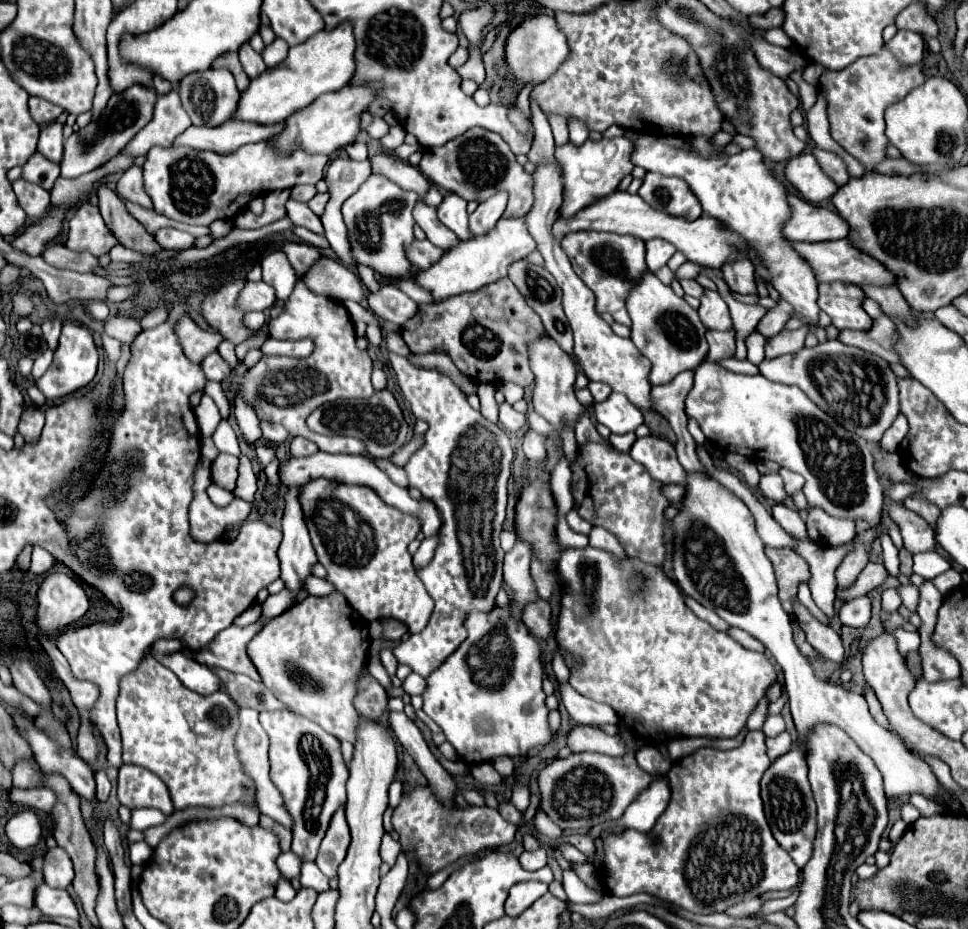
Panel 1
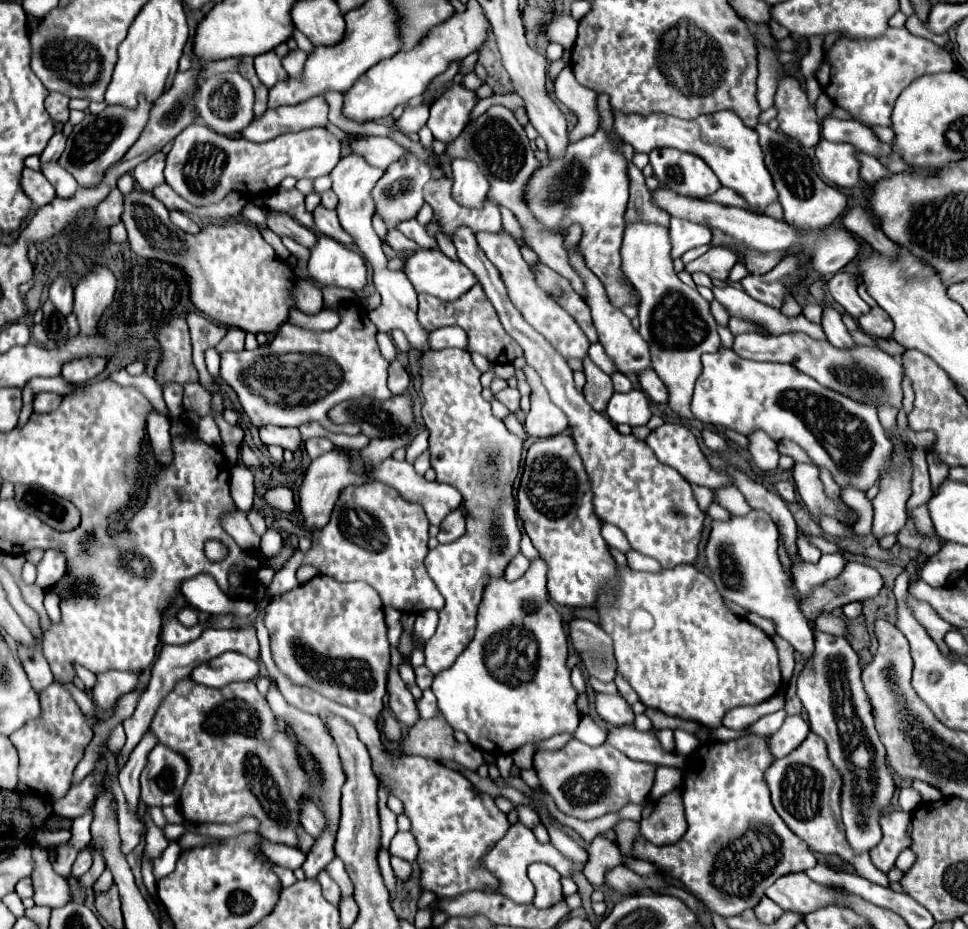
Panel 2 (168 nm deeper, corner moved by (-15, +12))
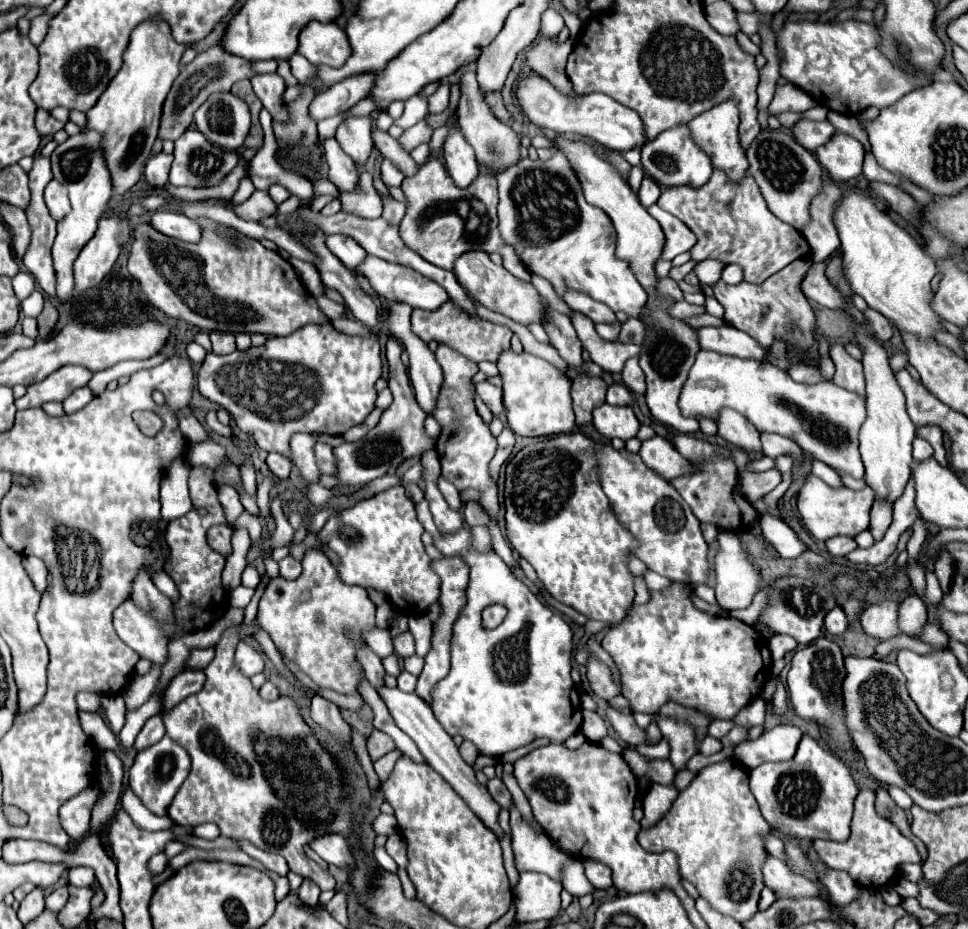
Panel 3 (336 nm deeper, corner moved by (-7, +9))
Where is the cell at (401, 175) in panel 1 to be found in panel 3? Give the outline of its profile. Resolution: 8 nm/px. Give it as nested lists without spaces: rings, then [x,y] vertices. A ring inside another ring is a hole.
[[[348,118],[336,130],[336,140],[340,148],[352,156],[352,160],[360,166],[366,166],[372,150],[372,128],[368,128],[368,118]]]

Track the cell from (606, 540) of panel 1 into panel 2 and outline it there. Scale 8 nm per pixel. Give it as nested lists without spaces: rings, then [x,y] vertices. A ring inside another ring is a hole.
[[[634,549],[628,551],[626,557],[628,557],[628,567],[630,567],[630,569],[636,569],[636,571],[650,571],[650,573],[660,573],[660,571],[662,571],[662,565],[660,565],[656,559],[646,557],[646,555],[642,555],[642,553],[634,551]]]

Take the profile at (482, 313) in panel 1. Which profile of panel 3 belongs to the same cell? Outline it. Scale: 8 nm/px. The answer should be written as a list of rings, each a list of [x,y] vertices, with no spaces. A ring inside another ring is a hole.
[[[448,300],[446,304],[442,304],[438,310],[432,310],[432,312],[416,308],[412,312],[412,330],[426,342],[438,340],[442,344],[452,346],[456,352],[460,352],[462,356],[468,356],[476,364],[482,360],[496,362],[500,352],[504,352],[504,348],[510,348],[510,338],[512,338],[510,328],[482,320],[478,316],[468,316],[468,312],[460,312],[460,308],[452,304],[452,300]]]

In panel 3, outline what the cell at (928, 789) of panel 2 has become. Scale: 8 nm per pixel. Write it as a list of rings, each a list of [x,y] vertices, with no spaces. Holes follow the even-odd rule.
[[[890,786],[888,788],[888,794],[892,796],[892,800],[900,806],[900,808],[904,808],[904,810],[908,810],[908,808],[912,808],[912,804],[914,804],[914,800],[902,790],[902,788],[896,788],[896,786]]]

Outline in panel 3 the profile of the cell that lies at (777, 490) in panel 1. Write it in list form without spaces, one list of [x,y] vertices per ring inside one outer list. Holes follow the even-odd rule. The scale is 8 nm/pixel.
[[[734,410],[720,412],[718,434],[726,444],[740,448],[748,454],[760,454],[762,452],[760,432],[744,416],[740,416]]]

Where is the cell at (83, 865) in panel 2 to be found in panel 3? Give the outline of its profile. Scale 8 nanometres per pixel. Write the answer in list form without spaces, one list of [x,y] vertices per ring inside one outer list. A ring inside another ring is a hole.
[[[76,866],[68,870],[68,882],[72,886],[80,886],[80,888],[90,888],[94,884],[94,872],[88,866]]]

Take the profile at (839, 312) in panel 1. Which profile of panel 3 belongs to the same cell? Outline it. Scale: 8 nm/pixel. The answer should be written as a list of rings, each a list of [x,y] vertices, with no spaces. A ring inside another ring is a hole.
[[[814,264],[810,268],[810,272],[806,274],[806,278],[802,280],[802,292],[806,294],[806,298],[818,302],[824,308],[832,308],[832,310],[848,310],[848,302],[846,298],[838,292],[836,286],[830,284],[830,280],[824,274],[824,266],[822,264]]]

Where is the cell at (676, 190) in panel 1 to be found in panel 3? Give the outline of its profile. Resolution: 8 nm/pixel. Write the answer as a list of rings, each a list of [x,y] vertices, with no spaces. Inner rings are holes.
[[[686,124],[670,128],[656,136],[656,140],[642,146],[642,168],[652,180],[656,180],[660,186],[672,188],[672,186],[690,186],[700,188],[704,186],[712,176],[712,164],[710,158],[692,142]]]

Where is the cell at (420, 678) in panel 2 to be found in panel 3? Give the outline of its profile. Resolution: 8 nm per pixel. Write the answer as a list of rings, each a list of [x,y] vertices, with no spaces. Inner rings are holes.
[[[402,672],[402,674],[398,676],[398,688],[400,688],[402,692],[414,692],[414,690],[416,690],[416,676],[412,676],[412,674],[408,674],[408,672]]]

